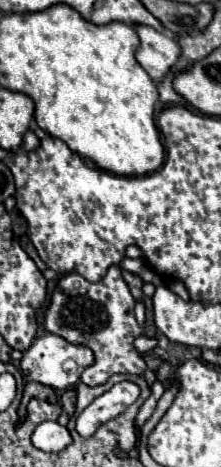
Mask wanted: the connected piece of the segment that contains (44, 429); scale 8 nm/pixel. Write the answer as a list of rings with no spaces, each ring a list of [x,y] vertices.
[[[45,421],[35,427],[31,441],[41,451],[61,451],[71,443],[71,435],[67,427],[59,425],[57,421]]]

